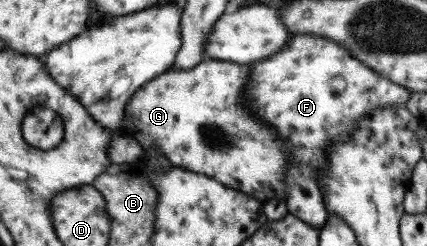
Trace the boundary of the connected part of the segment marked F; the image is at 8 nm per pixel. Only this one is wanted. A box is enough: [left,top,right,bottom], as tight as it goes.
[246,34,410,228]

